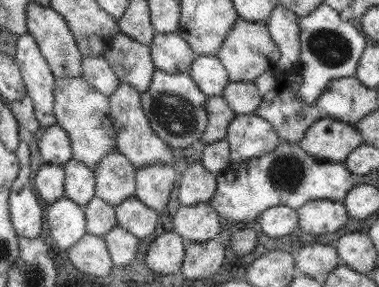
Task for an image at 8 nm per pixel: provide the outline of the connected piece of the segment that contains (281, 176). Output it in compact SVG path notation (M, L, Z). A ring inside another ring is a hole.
M280 141L270 153L230 162L217 175L217 191L207 202L225 224L241 226L274 206L298 209L311 200L341 202L353 187L351 173L342 163L321 161L307 156L297 142Z

